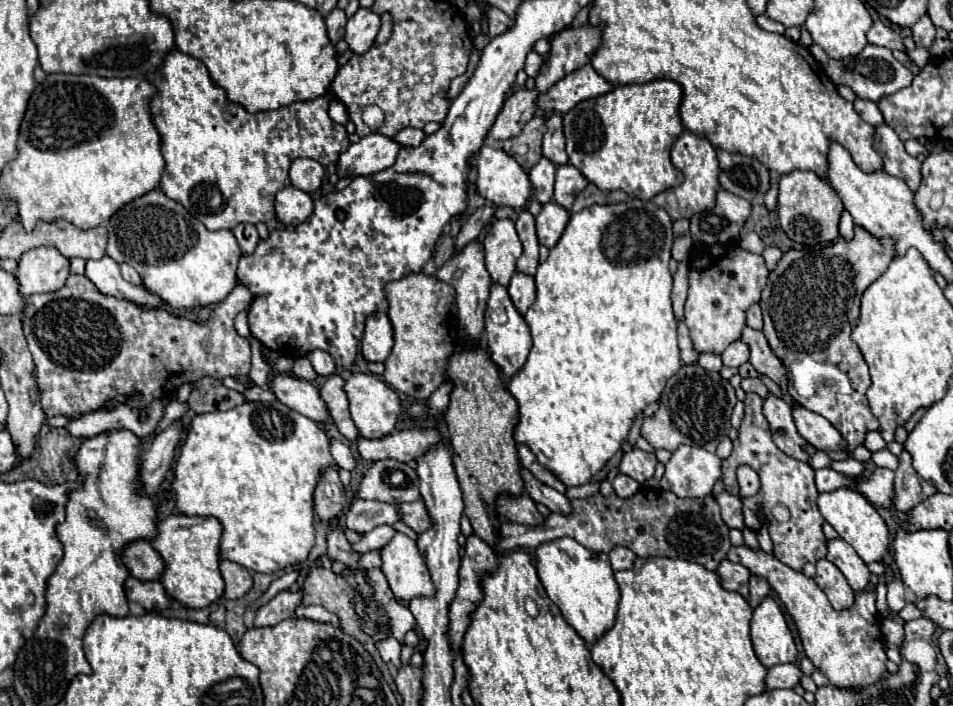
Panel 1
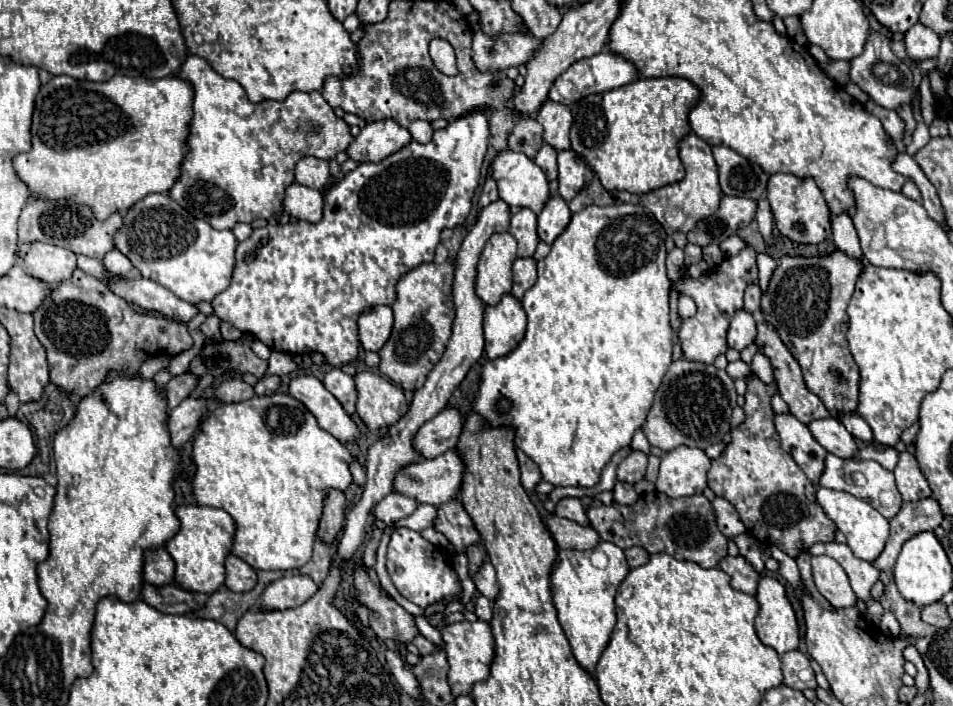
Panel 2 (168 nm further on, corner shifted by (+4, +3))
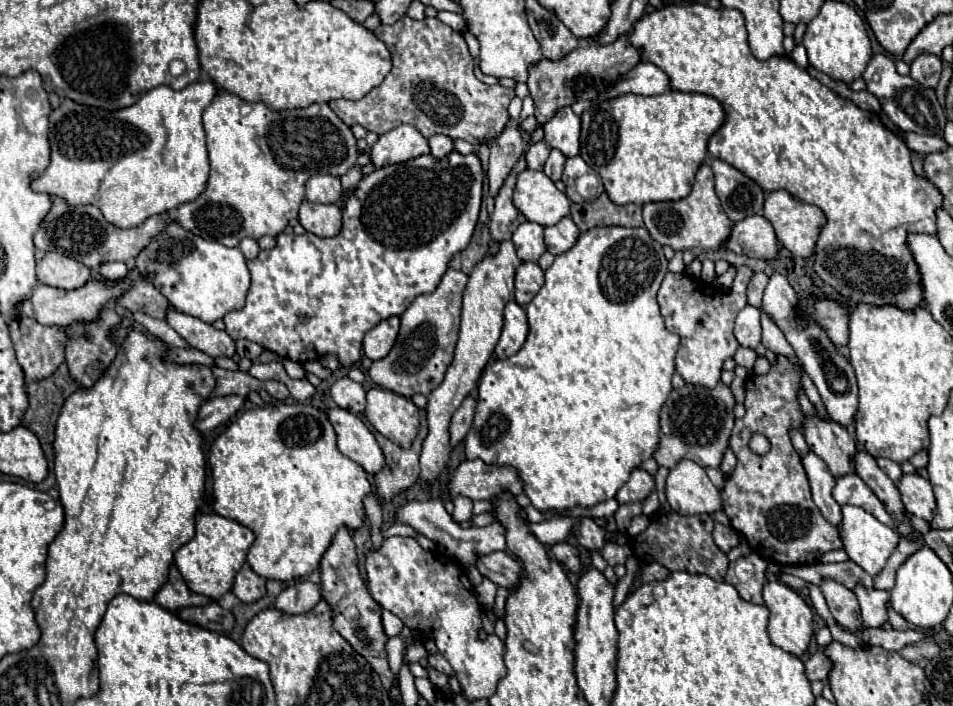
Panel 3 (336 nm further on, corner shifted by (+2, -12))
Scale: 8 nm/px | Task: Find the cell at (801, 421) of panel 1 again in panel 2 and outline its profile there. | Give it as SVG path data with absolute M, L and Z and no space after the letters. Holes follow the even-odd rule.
M838 418L814 420L808 424L812 436L832 454L840 458L854 458L858 454L856 438L842 426Z

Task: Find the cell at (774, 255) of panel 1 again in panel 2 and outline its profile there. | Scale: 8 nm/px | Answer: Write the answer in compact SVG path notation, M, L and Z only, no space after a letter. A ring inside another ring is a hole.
M758 254L758 270L760 270L760 276L758 276L758 284L762 288L762 292L766 292L768 288L768 282L776 270L776 260L768 254Z

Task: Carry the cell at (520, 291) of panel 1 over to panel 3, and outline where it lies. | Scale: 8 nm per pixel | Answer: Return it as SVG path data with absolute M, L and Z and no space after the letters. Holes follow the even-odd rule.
M520 263L516 269L516 303L528 305L544 285L544 273L536 263Z

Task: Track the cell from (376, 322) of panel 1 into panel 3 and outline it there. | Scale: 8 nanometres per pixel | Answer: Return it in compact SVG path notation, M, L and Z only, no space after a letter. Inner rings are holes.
M390 317L386 321L380 321L376 327L372 327L366 335L364 335L364 355L372 361L384 359L388 355L388 351L392 349L396 335L398 335L398 325L400 319L398 317Z

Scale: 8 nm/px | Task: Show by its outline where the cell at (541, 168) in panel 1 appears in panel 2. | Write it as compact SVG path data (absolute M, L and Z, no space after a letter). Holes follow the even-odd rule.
M542 144L542 148L538 150L538 154L536 154L536 158L534 158L536 164L546 172L548 180L556 180L556 176L558 176L556 156L558 156L558 152L556 152L550 144Z

